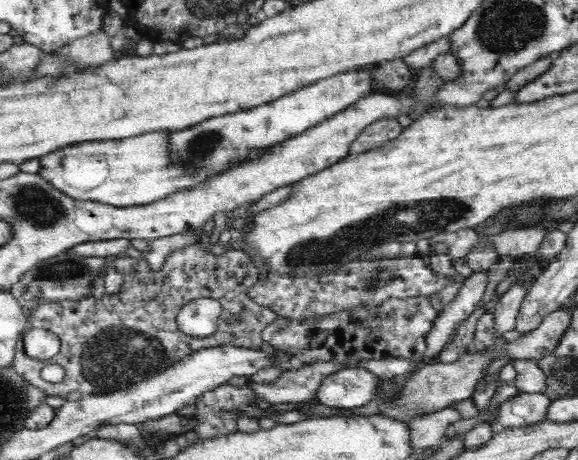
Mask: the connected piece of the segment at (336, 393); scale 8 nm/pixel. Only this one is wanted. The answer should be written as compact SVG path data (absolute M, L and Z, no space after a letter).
M364 368L337 371L324 377L316 391L316 398L318 403L328 407L340 407L345 410L362 407L372 401L376 377L377 375Z

